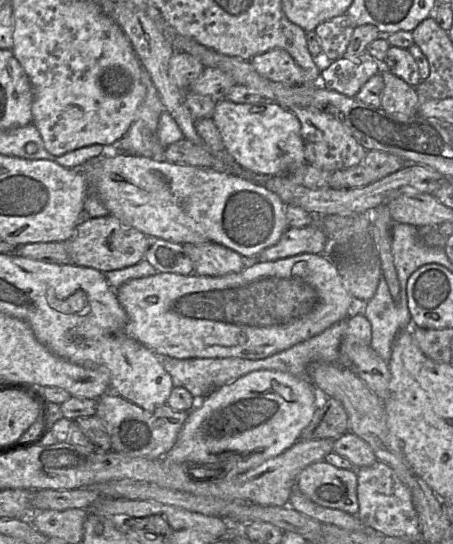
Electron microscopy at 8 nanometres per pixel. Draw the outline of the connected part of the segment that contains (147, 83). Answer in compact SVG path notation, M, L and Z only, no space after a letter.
M143 67L141 80L146 88L143 105L127 133L116 144L116 150L154 160L164 160L163 153L166 147L159 142L157 129L165 107L150 75Z

